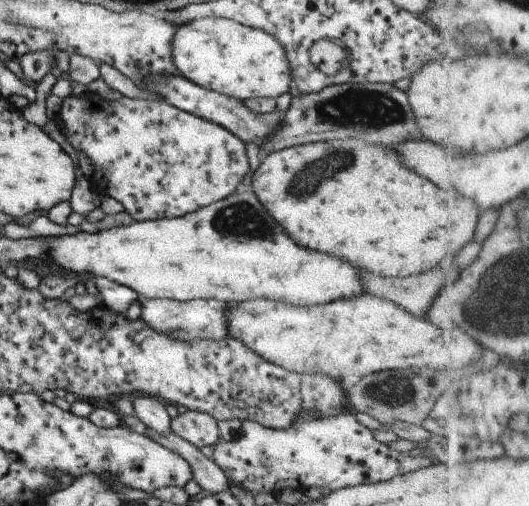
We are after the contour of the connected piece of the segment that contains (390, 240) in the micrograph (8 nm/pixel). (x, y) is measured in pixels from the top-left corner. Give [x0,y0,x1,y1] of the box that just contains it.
[251,139,478,277]

